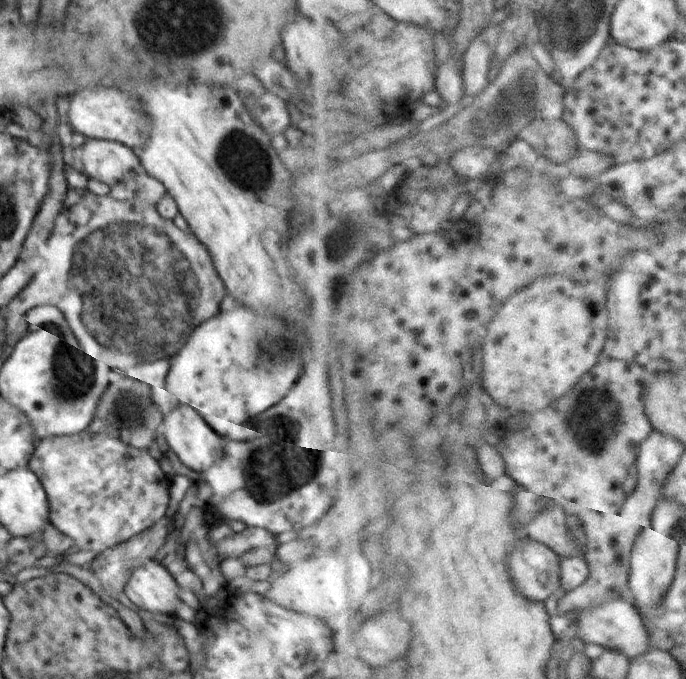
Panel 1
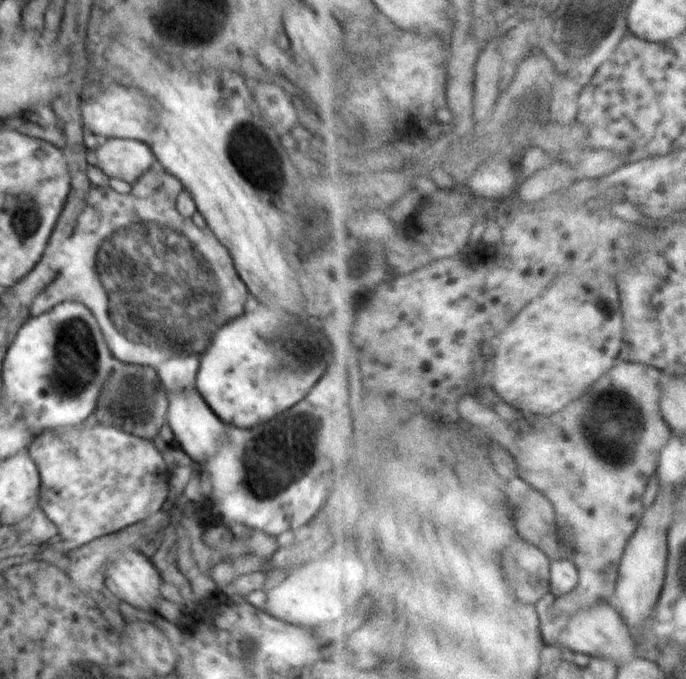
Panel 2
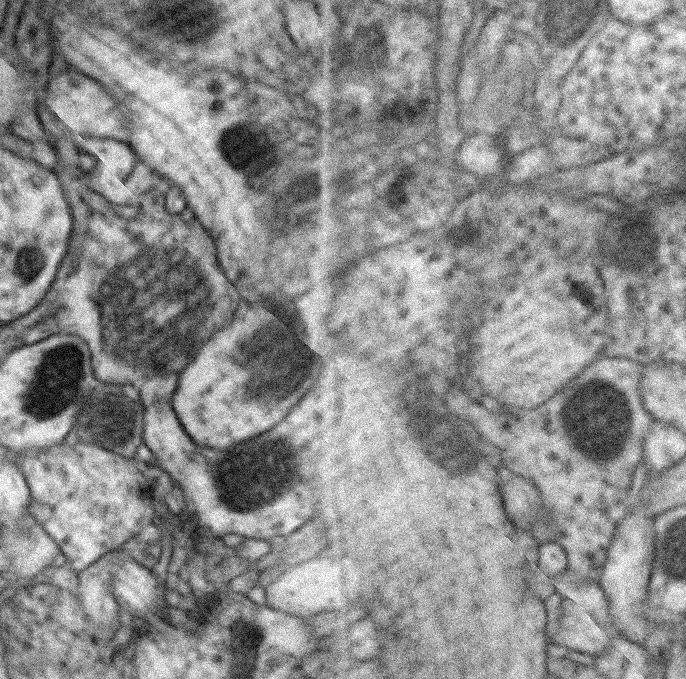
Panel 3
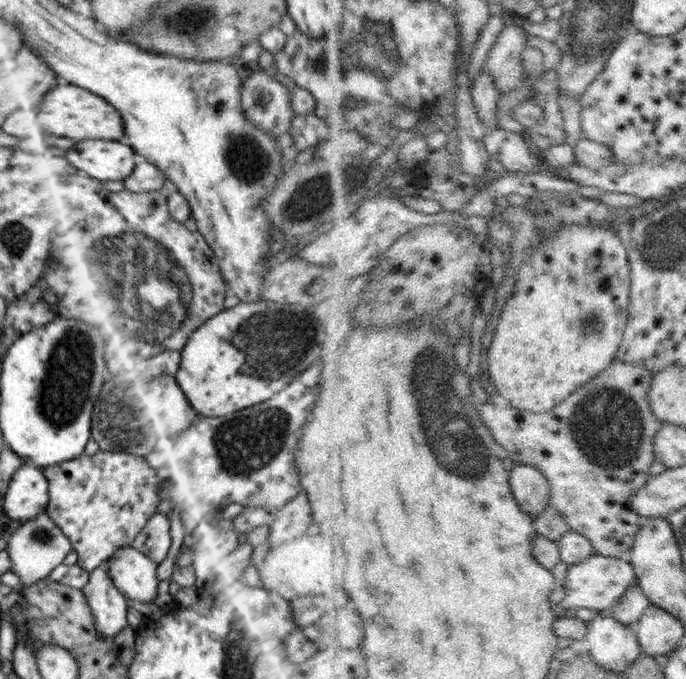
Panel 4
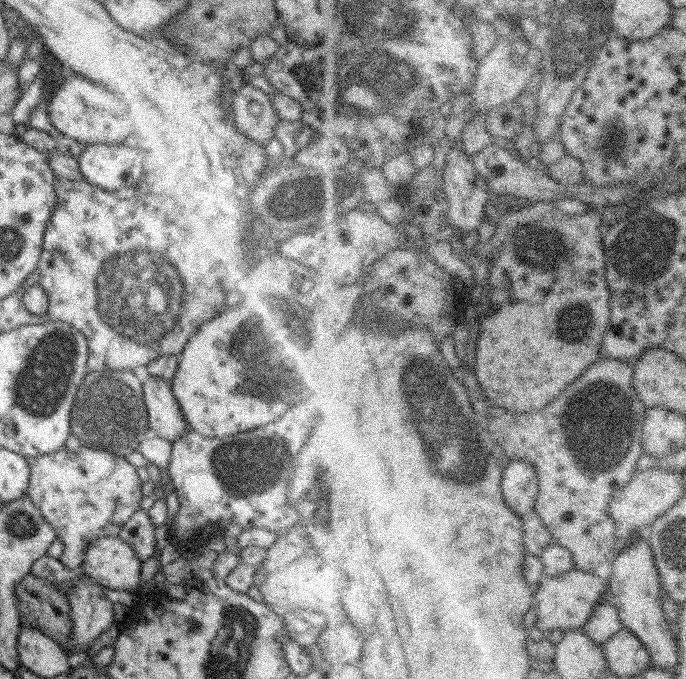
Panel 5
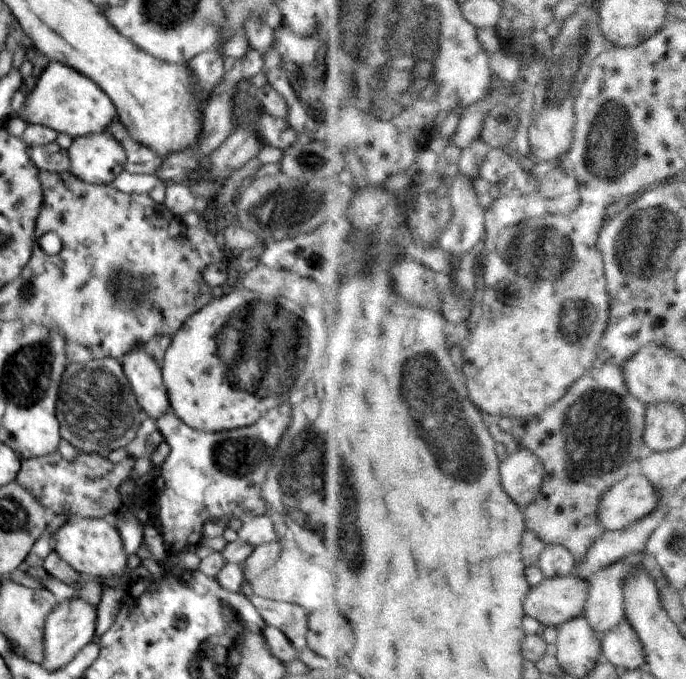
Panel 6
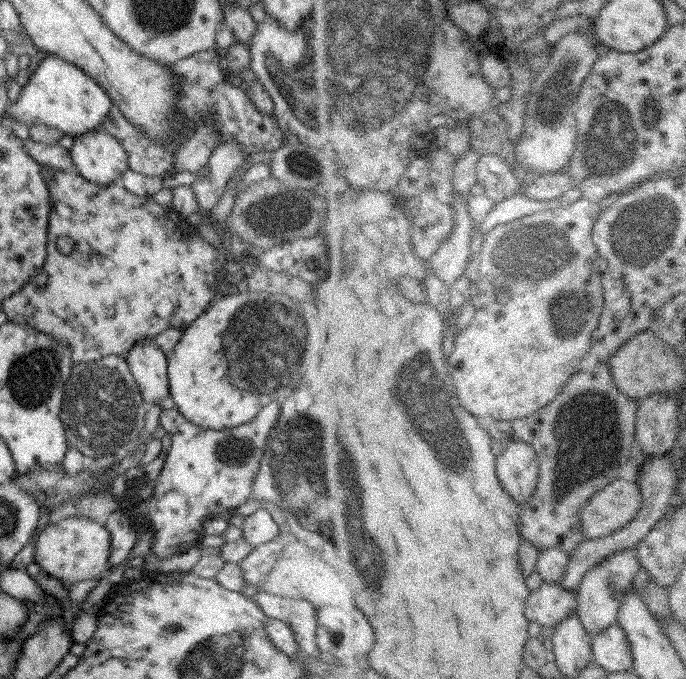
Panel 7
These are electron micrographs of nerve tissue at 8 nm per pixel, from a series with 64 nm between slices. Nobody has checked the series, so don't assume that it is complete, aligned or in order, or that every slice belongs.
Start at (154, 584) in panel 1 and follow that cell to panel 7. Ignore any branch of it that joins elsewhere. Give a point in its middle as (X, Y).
(75, 551)

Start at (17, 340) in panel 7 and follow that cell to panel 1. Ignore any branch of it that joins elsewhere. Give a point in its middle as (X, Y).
(57, 376)

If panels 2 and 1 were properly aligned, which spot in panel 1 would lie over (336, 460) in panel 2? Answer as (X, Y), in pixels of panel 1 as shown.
(341, 472)

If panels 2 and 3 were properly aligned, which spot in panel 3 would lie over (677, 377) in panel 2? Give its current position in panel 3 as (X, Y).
(662, 372)

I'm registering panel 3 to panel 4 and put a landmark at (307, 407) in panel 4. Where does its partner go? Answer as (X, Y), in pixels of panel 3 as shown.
(306, 440)

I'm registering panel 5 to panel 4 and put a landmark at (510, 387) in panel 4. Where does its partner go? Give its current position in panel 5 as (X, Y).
(504, 392)

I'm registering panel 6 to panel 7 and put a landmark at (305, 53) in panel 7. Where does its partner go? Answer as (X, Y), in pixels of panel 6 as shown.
(318, 49)

